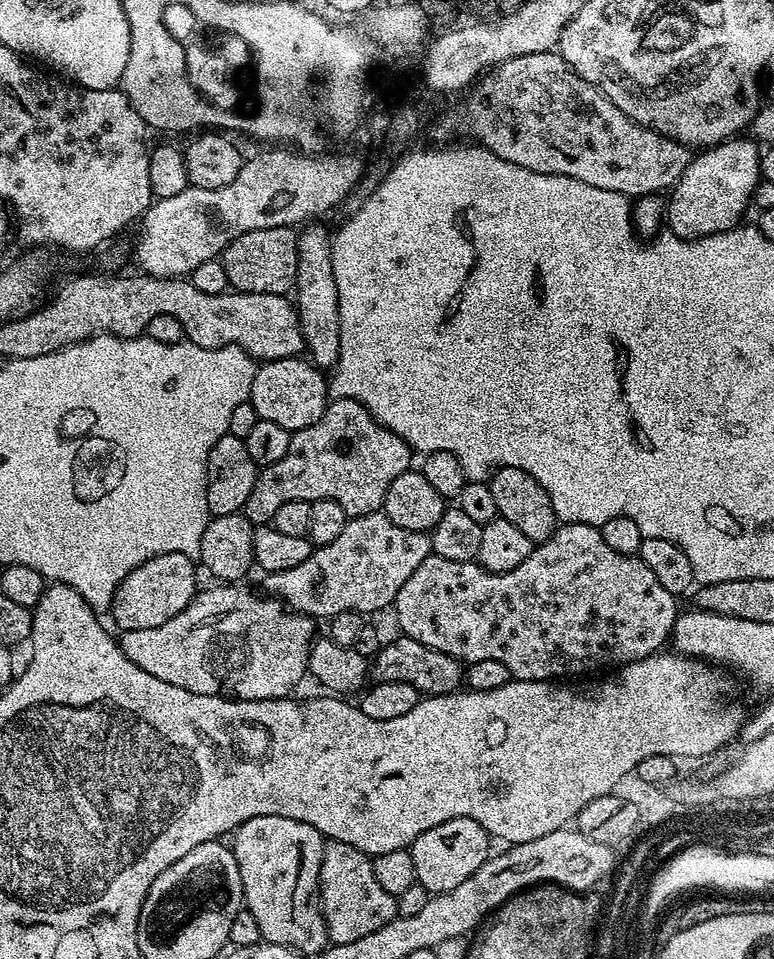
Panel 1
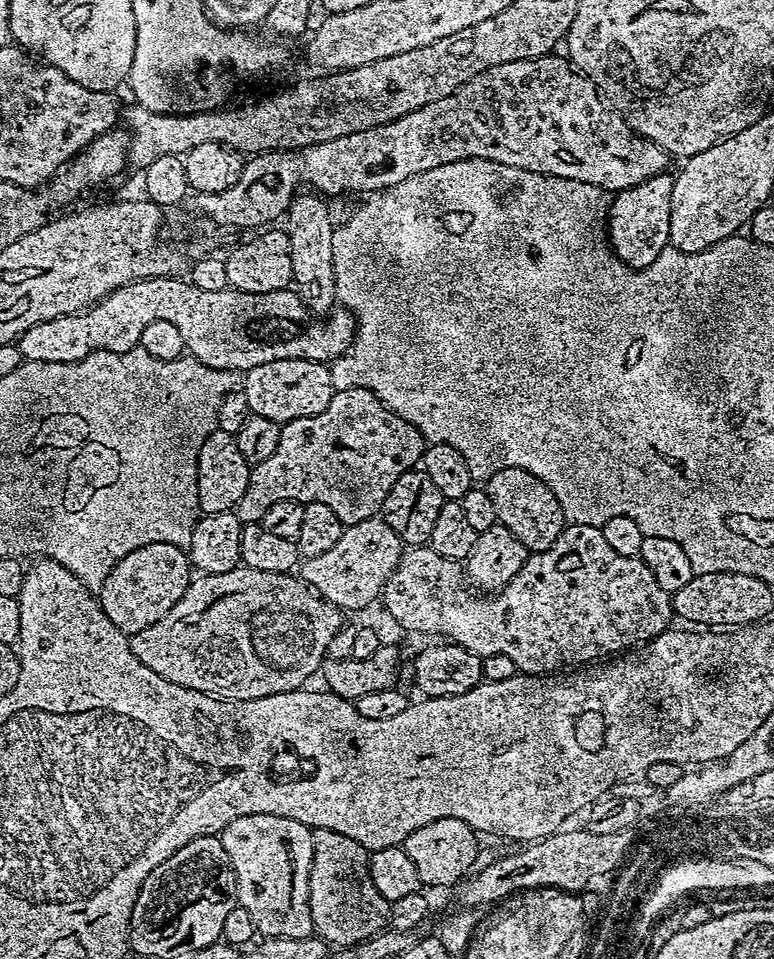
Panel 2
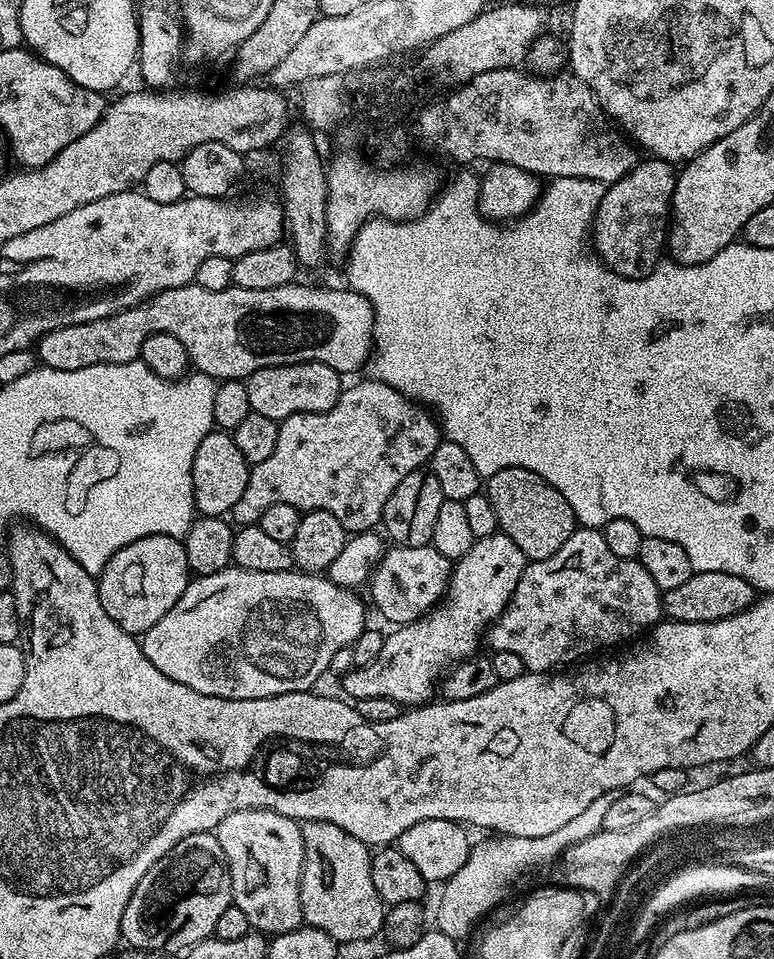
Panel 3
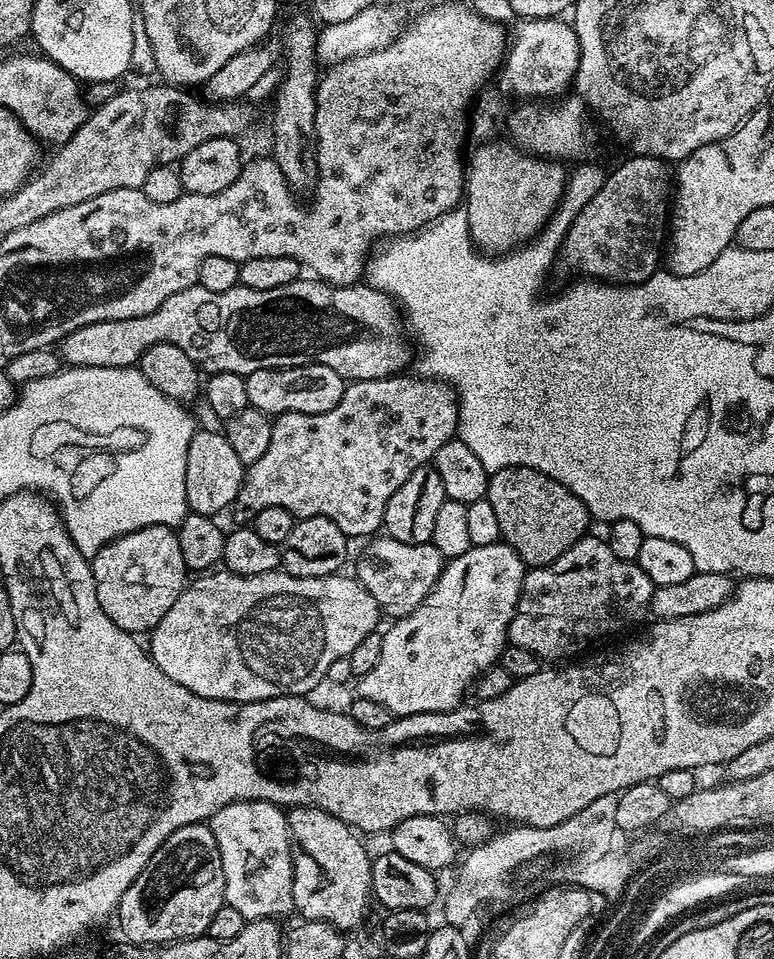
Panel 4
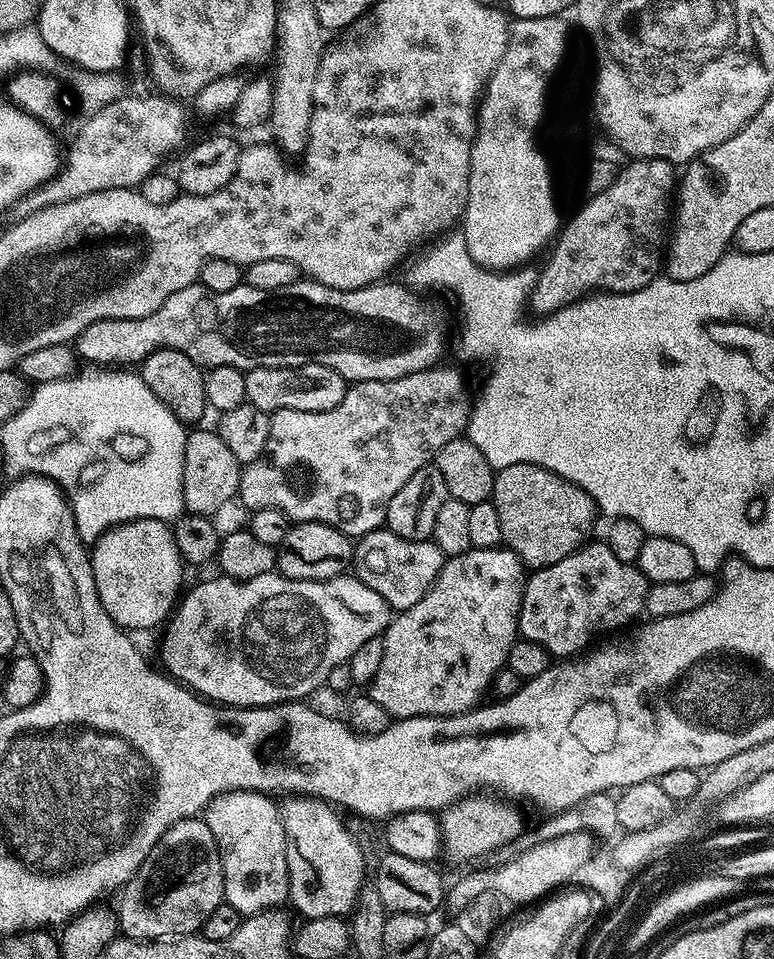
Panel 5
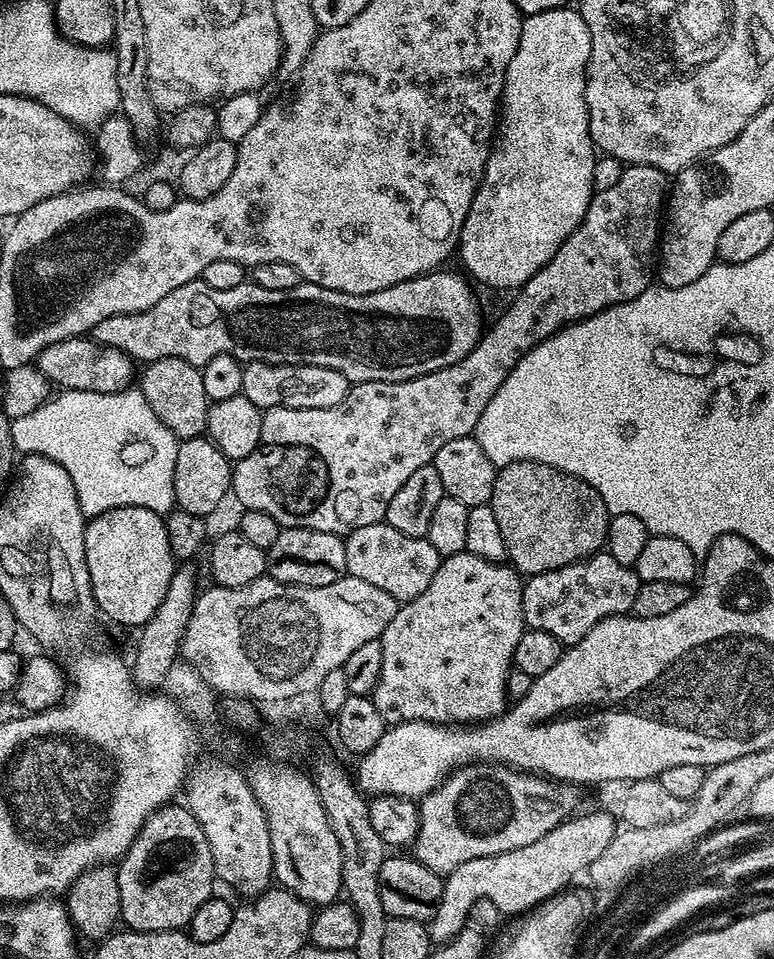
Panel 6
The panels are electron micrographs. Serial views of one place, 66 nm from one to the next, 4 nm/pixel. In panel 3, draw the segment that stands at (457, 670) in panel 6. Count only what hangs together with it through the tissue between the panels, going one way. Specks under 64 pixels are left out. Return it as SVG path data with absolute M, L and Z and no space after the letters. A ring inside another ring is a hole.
M498 530L489 536L479 537L474 547L461 560L455 561L444 599L421 620L416 620L413 624L401 624L392 630L392 633L389 631L385 635L384 645L378 658L374 658L370 666L355 667L344 675L343 695L352 702L366 698L390 698L402 706L429 703L437 695L442 674L447 673L461 660L477 655L479 648L476 647L482 644L482 637L487 633L492 621L497 620L504 613L504 608L510 602L524 573L525 563L522 550L518 550L518 546L514 546L514 542L510 542L510 538L504 532Z

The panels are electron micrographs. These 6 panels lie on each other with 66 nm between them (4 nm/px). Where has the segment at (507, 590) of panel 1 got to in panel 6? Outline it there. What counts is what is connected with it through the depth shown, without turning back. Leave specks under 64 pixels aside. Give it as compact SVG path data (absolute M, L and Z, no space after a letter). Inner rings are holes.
M386 522L362 526L358 530L344 536L346 546L347 575L362 578L362 582L370 582L370 586L378 586L378 590L386 590L398 602L407 602L418 598L426 586L430 586L430 578L438 570L442 557L434 546L423 536L407 536L402 530L394 530ZM607 550L577 564L546 570L524 580L524 622L531 630L554 634L562 646L582 642L598 622L611 616L627 616L634 606L642 581L635 567L622 566Z

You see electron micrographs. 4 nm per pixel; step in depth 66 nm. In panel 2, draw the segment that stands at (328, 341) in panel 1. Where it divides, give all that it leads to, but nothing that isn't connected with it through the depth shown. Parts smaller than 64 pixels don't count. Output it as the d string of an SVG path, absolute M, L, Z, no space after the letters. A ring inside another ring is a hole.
M312 190L301 191L292 199L286 213L286 231L290 238L290 263L294 266L294 290L314 314L327 314L337 307L336 247L329 201Z

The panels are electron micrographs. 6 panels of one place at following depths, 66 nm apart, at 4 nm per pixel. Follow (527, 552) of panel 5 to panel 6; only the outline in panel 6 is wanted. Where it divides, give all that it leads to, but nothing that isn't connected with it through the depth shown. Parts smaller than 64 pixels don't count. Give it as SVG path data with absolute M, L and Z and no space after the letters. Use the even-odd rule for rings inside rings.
M539 460L507 461L496 473L490 503L506 542L507 559L525 577L577 564L601 551L608 539L610 513L598 490Z

